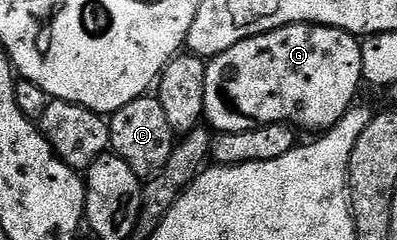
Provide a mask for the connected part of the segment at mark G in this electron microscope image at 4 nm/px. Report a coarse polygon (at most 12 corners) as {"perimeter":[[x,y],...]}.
{"perimeter":[[324,24],[250,36],[205,74],[215,132],[322,134],[356,103],[362,43]]}

